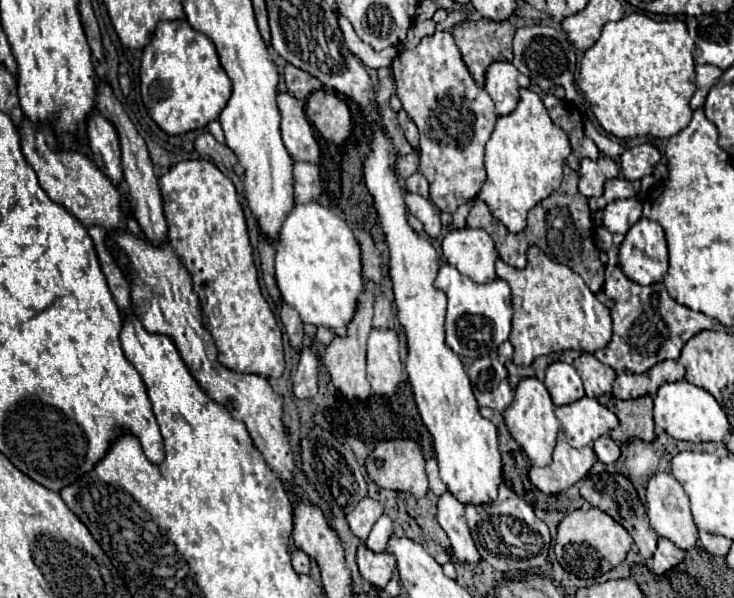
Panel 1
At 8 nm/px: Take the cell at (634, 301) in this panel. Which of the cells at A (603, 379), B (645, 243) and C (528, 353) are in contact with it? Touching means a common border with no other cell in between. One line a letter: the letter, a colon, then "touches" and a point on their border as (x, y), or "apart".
A: touches (604, 364)
B: touches (631, 279)
C: touches (611, 335)

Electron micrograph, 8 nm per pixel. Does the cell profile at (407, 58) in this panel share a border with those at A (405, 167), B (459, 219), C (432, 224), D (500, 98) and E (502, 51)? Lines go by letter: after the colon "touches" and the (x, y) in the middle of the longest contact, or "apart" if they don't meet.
A: touches (418, 163)
B: touches (462, 204)
C: touches (434, 204)
D: touches (491, 100)
E: touches (464, 62)

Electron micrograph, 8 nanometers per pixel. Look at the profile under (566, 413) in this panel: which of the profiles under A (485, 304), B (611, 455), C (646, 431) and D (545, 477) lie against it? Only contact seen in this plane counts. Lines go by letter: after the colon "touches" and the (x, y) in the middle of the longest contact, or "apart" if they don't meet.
A: apart
B: touches (599, 437)
C: touches (616, 415)
D: touches (570, 444)

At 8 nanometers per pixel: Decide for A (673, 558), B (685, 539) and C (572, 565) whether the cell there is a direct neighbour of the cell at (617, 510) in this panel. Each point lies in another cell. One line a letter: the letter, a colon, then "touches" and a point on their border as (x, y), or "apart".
A: touches (655, 549)
B: touches (649, 522)
C: touches (617, 522)

